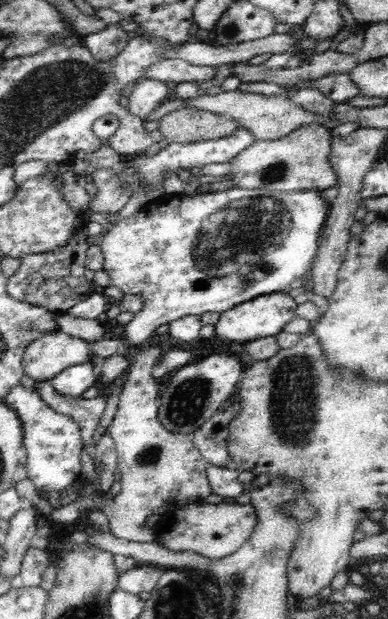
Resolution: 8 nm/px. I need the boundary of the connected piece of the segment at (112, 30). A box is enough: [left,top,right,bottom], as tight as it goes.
[83,24,130,62]

